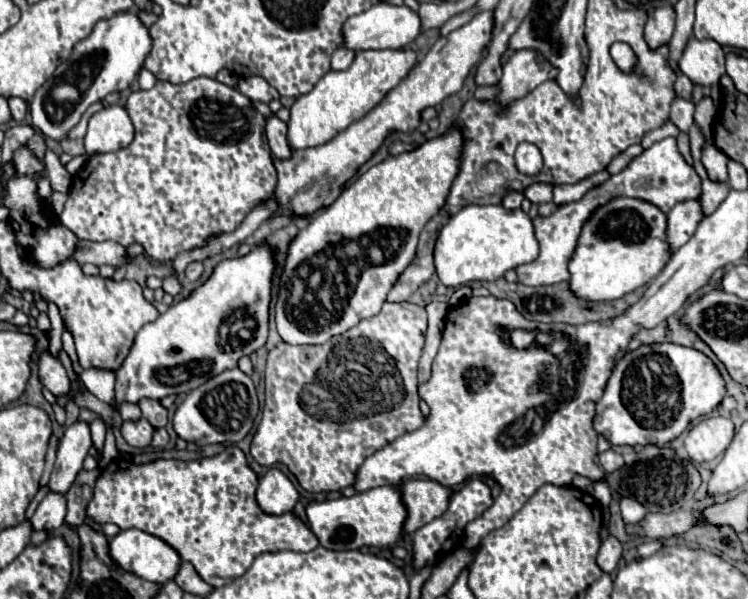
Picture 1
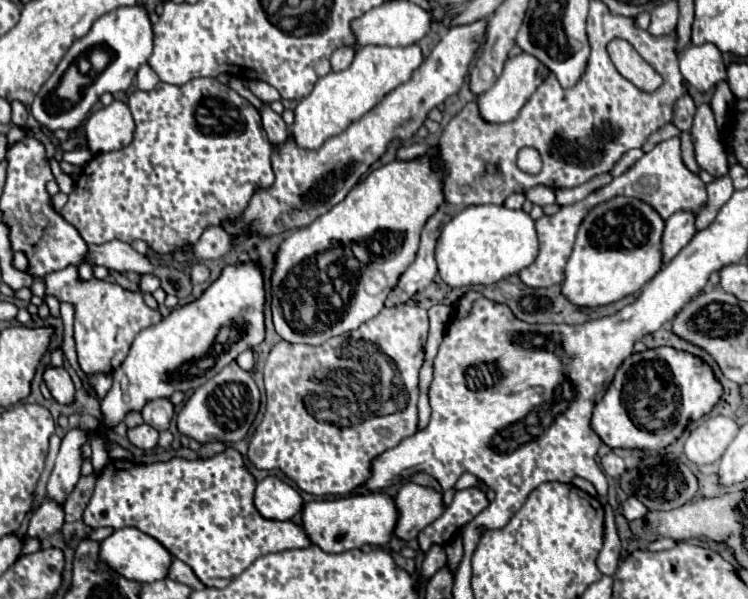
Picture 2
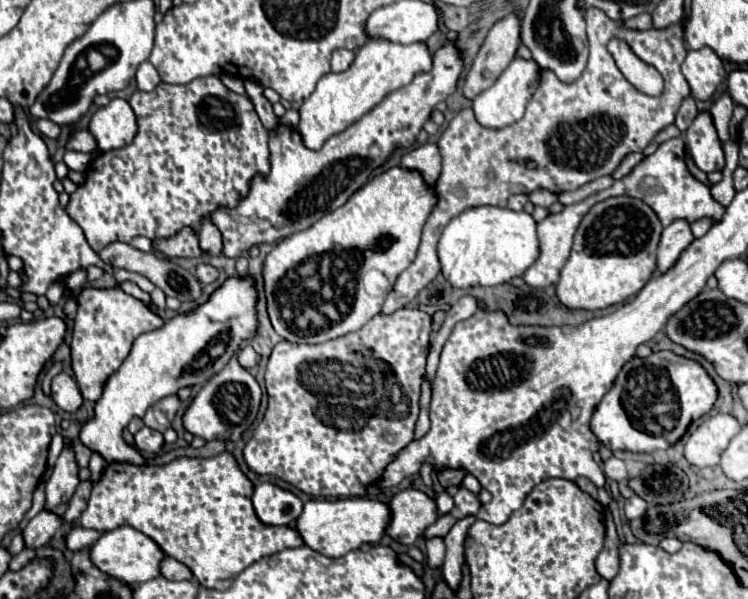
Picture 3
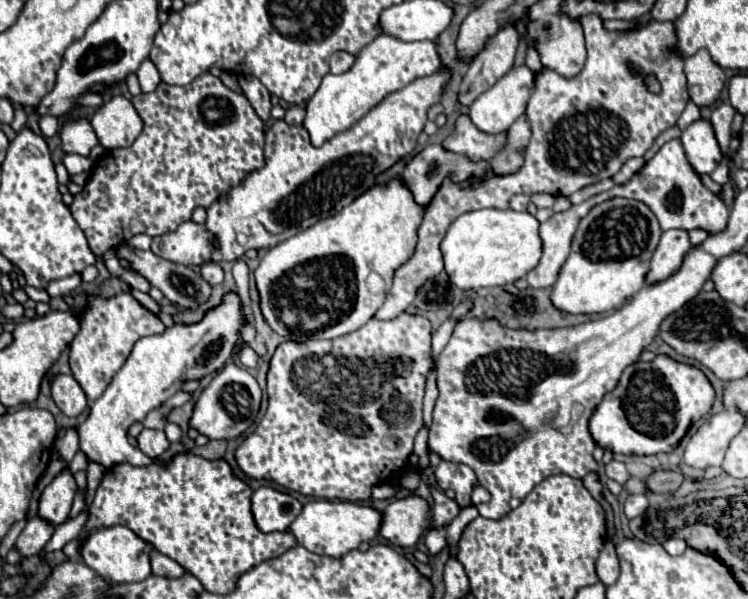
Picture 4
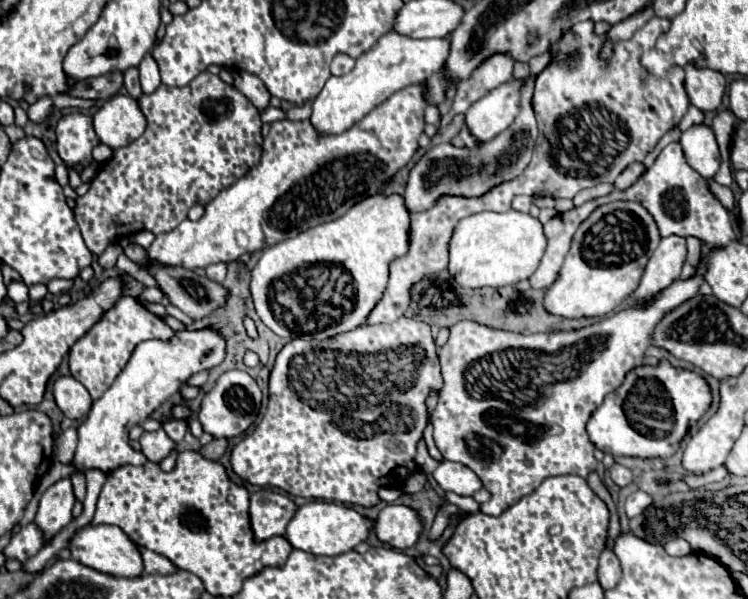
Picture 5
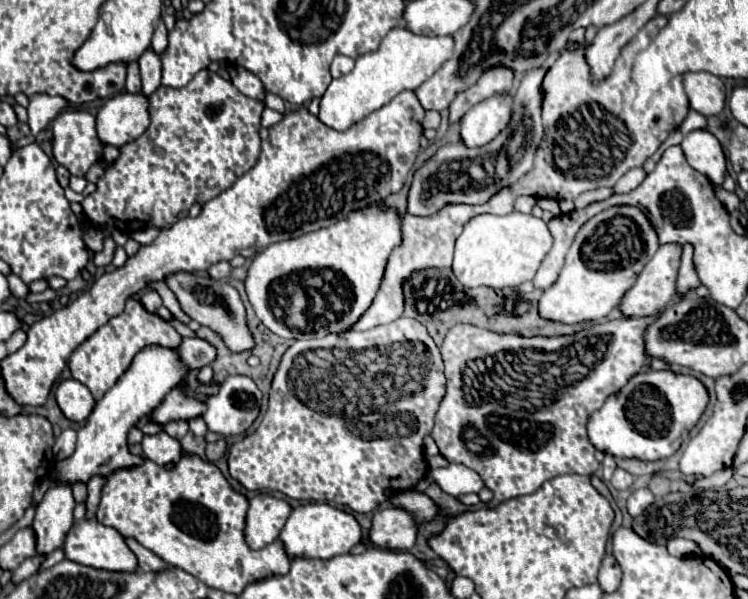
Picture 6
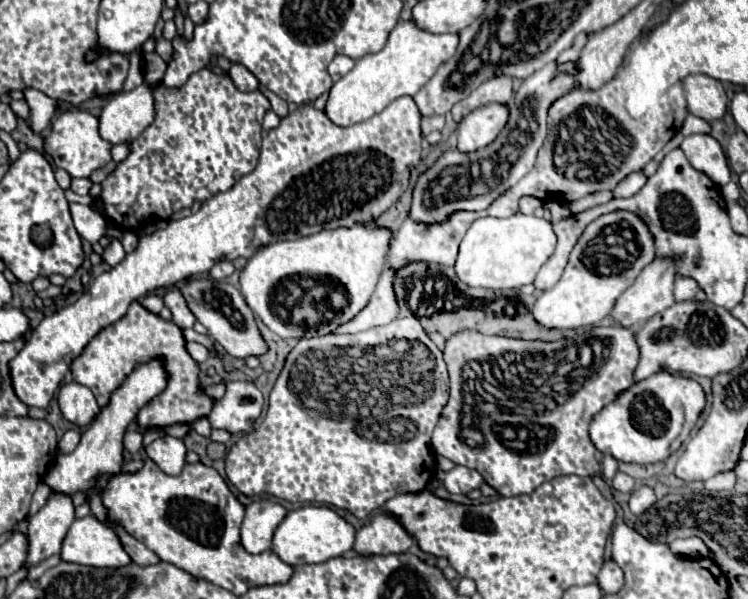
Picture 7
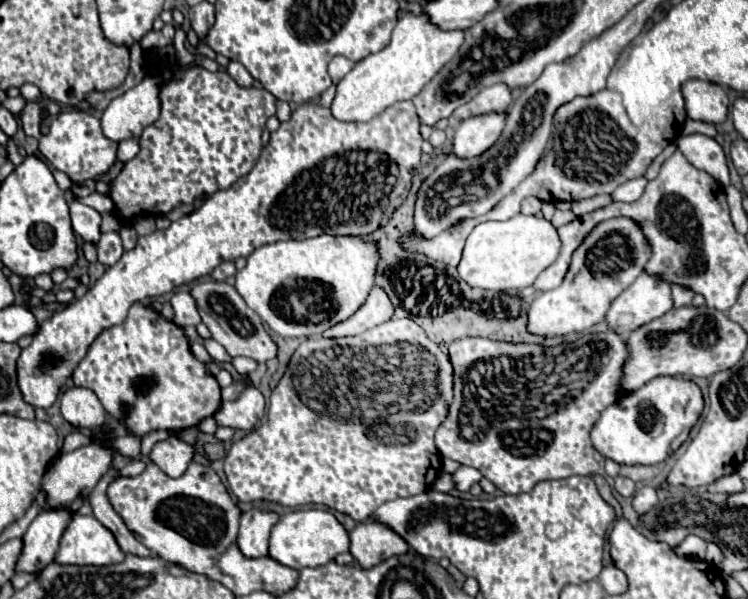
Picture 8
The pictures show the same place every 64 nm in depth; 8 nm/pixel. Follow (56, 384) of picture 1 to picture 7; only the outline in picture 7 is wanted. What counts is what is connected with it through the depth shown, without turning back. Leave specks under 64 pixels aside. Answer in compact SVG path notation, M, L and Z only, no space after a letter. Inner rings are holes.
M68 382L60 388L58 404L64 418L76 426L88 426L92 418L100 412L100 406L92 390L78 382Z

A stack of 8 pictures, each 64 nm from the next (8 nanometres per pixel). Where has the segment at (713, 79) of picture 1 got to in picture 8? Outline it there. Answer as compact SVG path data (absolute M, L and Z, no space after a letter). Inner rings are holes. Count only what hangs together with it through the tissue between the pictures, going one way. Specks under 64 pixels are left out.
M686 80L682 84L688 118L720 124L728 116L728 96L720 84L706 80Z

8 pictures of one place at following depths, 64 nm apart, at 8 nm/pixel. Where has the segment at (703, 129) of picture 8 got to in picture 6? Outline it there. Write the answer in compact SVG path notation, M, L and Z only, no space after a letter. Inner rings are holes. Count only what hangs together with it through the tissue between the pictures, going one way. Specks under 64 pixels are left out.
M688 112L688 116L684 118L684 122L680 124L680 132L682 134L688 134L692 130L698 130L698 128L706 128L706 118L700 116L700 112Z

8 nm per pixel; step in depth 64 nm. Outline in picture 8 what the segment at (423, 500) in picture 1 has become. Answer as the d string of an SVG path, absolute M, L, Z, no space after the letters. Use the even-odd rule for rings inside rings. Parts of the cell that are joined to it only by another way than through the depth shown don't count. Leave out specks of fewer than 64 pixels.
M378 520L360 522L350 532L350 542L350 552L362 568L372 568L390 556L408 552L408 542Z

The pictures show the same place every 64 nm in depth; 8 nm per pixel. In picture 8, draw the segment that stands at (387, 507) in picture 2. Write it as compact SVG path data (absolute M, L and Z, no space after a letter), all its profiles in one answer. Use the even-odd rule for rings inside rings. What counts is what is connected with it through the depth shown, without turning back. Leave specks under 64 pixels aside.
M330 510L288 512L272 528L270 536L270 556L294 570L302 570L306 566L322 566L334 560L338 554L348 552L348 548L350 548L348 530L336 520L336 516Z

